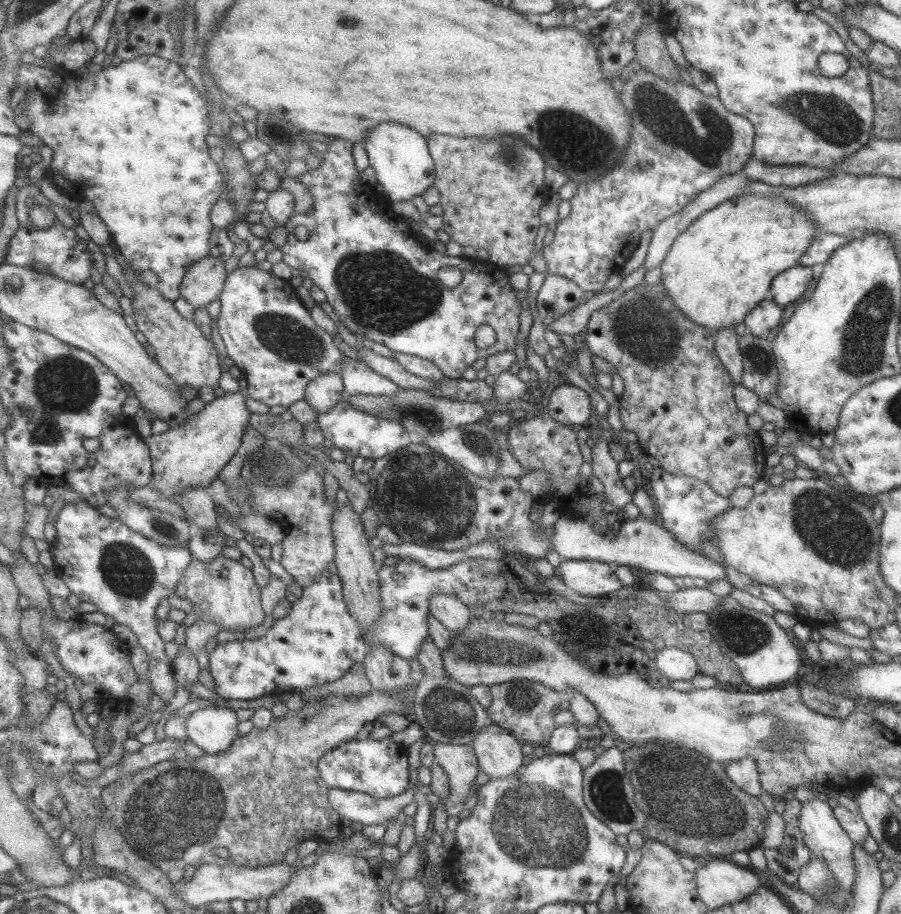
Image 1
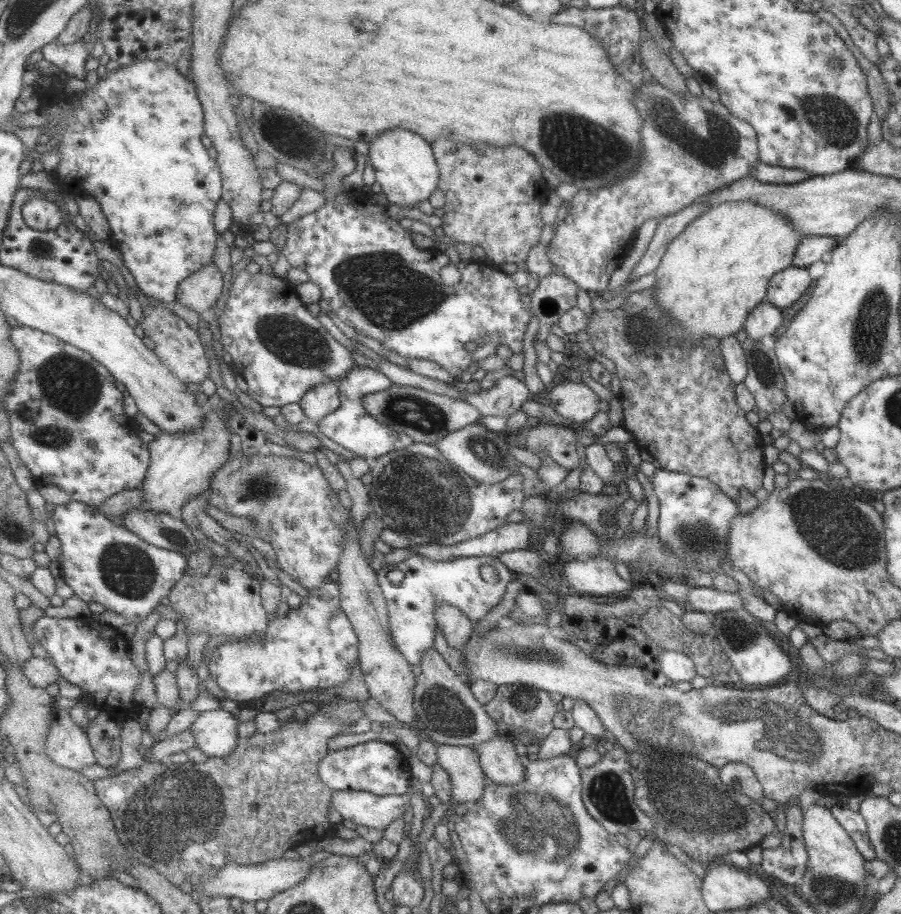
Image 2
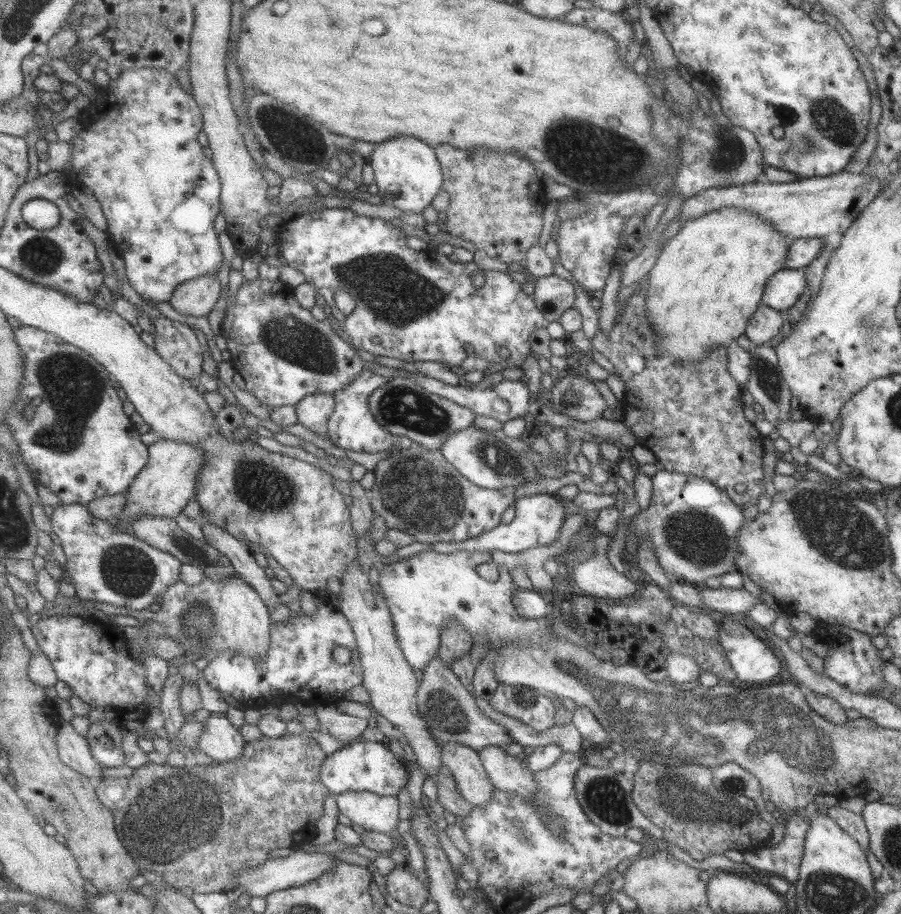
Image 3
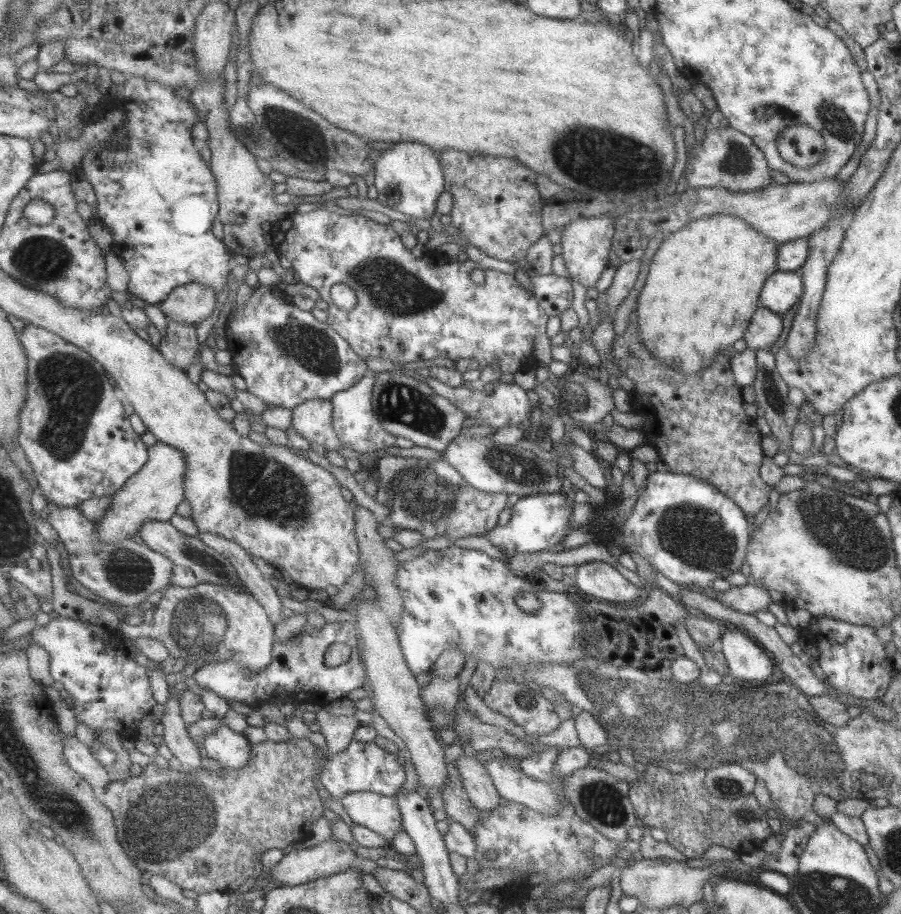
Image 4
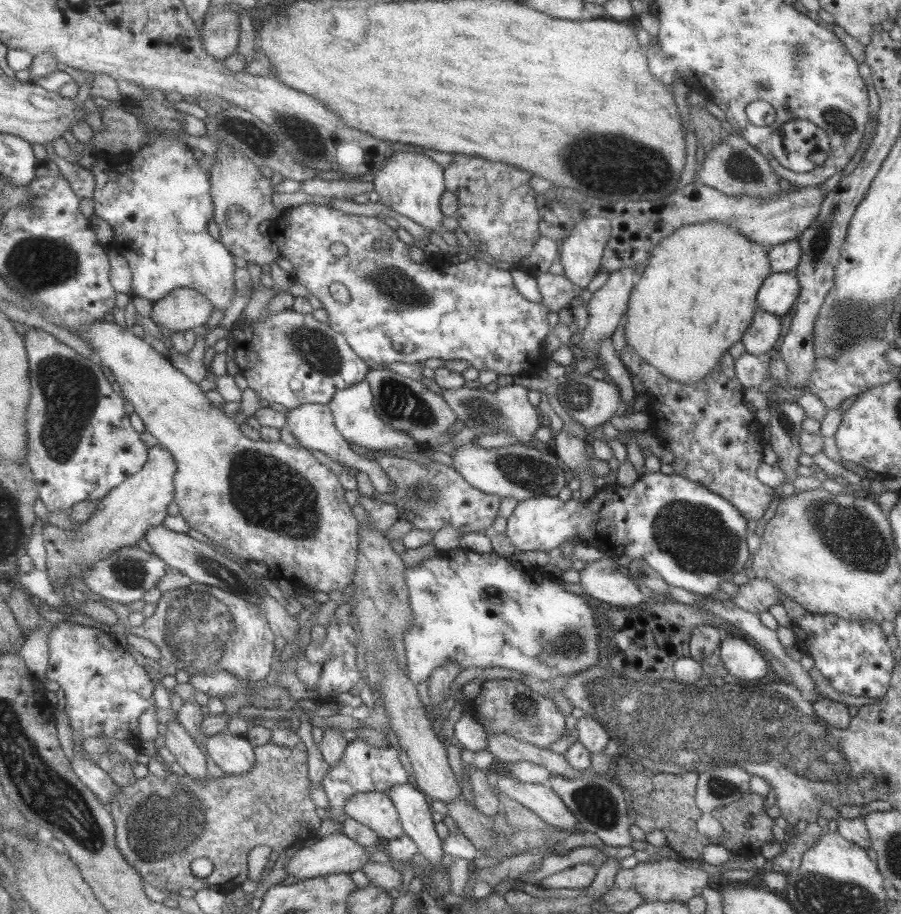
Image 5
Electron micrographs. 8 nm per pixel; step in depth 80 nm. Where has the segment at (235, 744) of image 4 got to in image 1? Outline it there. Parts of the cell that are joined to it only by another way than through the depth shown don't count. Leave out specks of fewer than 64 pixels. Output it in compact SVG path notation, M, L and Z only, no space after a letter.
M216 705L197 709L188 715L190 740L205 753L219 754L229 750L240 734L237 712Z

